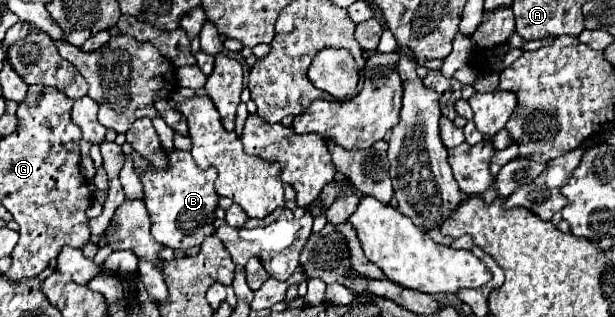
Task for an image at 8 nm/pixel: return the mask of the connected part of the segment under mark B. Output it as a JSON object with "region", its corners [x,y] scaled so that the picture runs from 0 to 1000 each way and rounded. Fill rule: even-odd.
{"region":[[[272,479],[275,530],[252,536],[239,530],[229,549],[233,593],[236,593],[236,644],[246,675],[246,738],[249,751],[272,782],[281,789],[304,789],[324,776],[337,744],[350,732],[350,656],[353,656],[353,606],[350,606],[350,562],[353,536],[327,536],[317,524],[307,479]]]}

